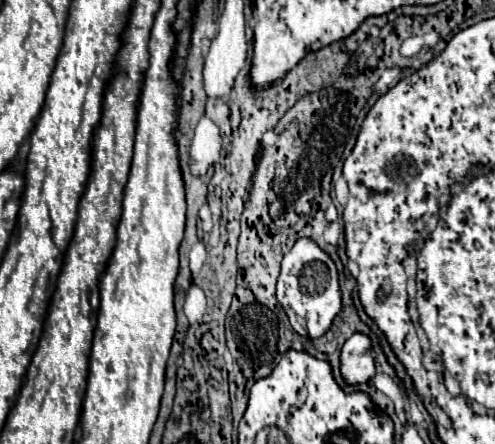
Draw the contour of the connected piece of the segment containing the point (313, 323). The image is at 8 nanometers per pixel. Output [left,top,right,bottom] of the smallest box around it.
[276,239,340,339]

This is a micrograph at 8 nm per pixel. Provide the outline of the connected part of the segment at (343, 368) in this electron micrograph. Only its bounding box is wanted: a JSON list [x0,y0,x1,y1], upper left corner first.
[340,333,374,385]

